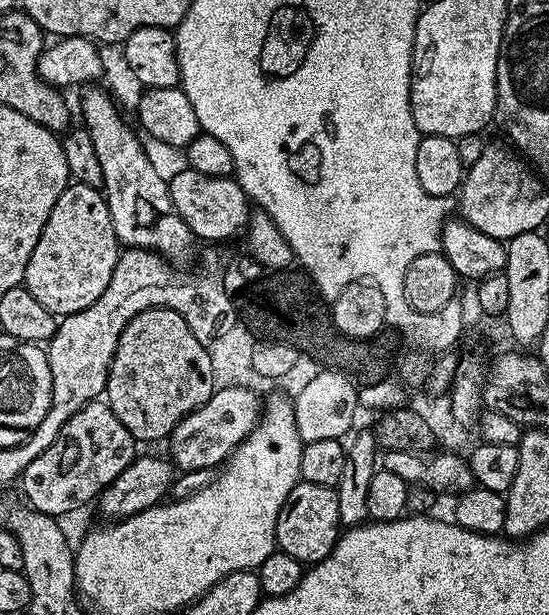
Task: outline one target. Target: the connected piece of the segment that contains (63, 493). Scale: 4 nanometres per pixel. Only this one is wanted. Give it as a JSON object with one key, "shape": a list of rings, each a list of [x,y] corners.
{"shape":[[[97,400],[86,404],[81,410],[74,412],[74,416],[66,420],[66,424],[62,424],[62,432],[58,432],[54,444],[50,444],[50,448],[46,448],[46,452],[42,452],[42,456],[38,456],[38,460],[34,460],[34,464],[30,464],[30,468],[24,470],[22,485],[24,494],[28,497],[25,498],[27,505],[45,516],[60,516],[56,514],[68,514],[71,510],[86,505],[91,498],[92,501],[99,499],[100,493],[114,480],[118,480],[118,476],[122,476],[122,472],[126,472],[126,468],[132,465],[138,456],[136,449],[136,438],[130,436],[130,432],[126,432],[122,420],[114,416],[107,401]]]}

